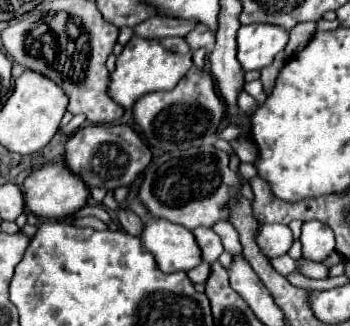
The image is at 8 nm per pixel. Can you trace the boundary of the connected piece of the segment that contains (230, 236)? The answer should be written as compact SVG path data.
M229 221L215 223L215 225L213 225L213 231L221 237L223 247L225 247L225 251L227 251L227 253L231 253L231 255L241 253L241 243L239 243L237 231L231 227L231 223L229 223Z

